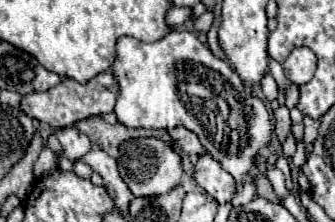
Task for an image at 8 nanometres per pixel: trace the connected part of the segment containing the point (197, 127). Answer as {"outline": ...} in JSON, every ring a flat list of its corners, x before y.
{"outline":[[170,31,156,43,120,37,112,73,120,83,114,113,122,125,134,129,186,127,196,133,206,153,236,179,238,191,242,189,244,177,254,169,256,157,270,145,272,119,262,99,242,93,242,79,238,79,228,63,212,55,190,31]]}

